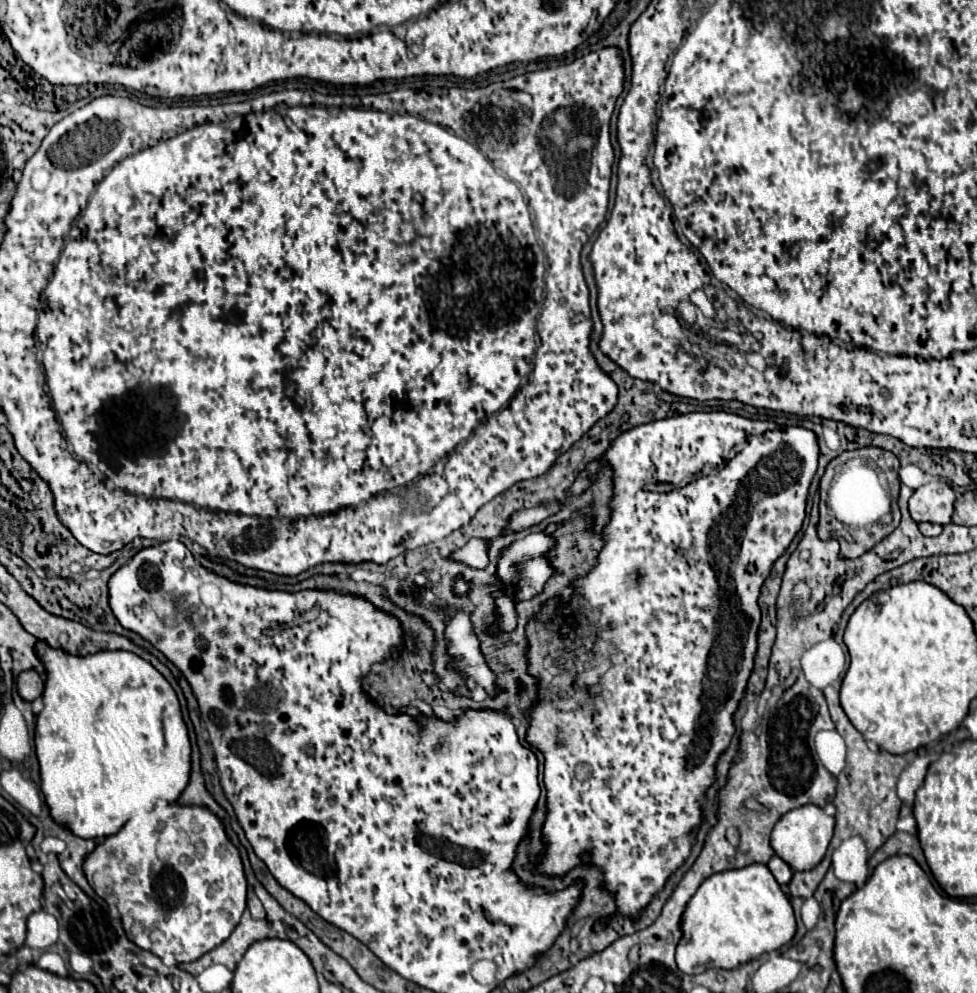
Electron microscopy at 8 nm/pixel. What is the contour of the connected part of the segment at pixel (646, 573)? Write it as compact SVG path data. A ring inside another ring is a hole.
M690 412L690 414L680 414L680 416L674 416L674 418L664 418L664 420L654 420L654 422L650 422L650 424L640 424L638 428L630 428L630 430L622 432L622 434L610 444L610 448L602 454L600 460L592 460L590 464L586 464L586 468L578 474L578 478L576 478L574 484L570 486L568 494L570 494L570 496L578 496L578 494L586 492L588 486L590 486L592 474L598 474L604 466L608 466L608 468L612 470L612 484L614 484L614 486L612 486L612 500L610 500L610 502L612 502L612 518L608 518L608 524L606 524L606 528L604 528L604 532L602 532L604 546L602 546L602 550L600 550L600 554L598 554L598 564L596 564L586 576L582 576L582 578L574 582L577 596L572 601L572 606L570 608L563 606L561 610L561 613L564 615L567 615L567 612L579 612L579 617L585 622L579 623L580 627L576 631L571 630L570 636L572 634L576 636L573 640L576 642L578 650L588 650L588 657L585 654L579 654L576 659L576 646L564 650L563 654L563 648L565 648L563 639L558 632L556 632L558 631L559 625L552 624L550 620L551 613L553 613L557 607L556 601L548 601L547 606L538 613L535 619L529 621L526 627L526 640L528 640L528 652L526 652L526 666L528 666L528 668L526 668L526 670L528 670L528 676L538 678L538 684L540 684L540 686L538 686L538 698L532 708L528 710L530 722L528 722L528 728L526 728L526 742L530 744L532 750L538 750L538 752L544 754L544 788L546 788L546 820L544 820L544 826L542 826L542 840L544 840L546 846L544 846L540 858L538 858L538 864L536 864L534 872L536 872L536 874L544 874L544 876L564 878L572 868L576 868L576 866L582 864L582 858L584 858L584 856L588 856L588 864L594 864L594 866L600 868L600 872L604 874L604 882L600 884L600 888L602 888L602 890L608 890L608 892L614 896L614 904L616 904L618 914L620 914L620 916L626 916L626 918L632 918L632 922L636 922L636 920L640 920L642 910L646 908L646 904L650 904L650 900L664 888L666 880L688 860L688 856L690 856L690 852L692 852L692 846L694 846L694 840L696 840L696 830L700 828L700 824L702 824L702 820L704 820L704 818L702 818L702 804L706 802L706 790L712 786L714 772L716 772L716 766L718 766L718 756L722 756L722 754L726 752L726 748L730 746L730 740L732 740L732 736L734 736L734 712L738 710L740 700L742 700L744 694L746 694L746 684L748 684L748 678L750 678L750 670L754 670L754 656L756 656L756 650L758 650L756 636L758 636L758 626L760 626L760 608L758 608L760 588L762 588L764 580L768 578L768 574L770 574L774 562L788 550L790 542L794 540L794 536L796 536L796 534L800 532L800 528L802 528L808 488L810 488L810 482L812 482L812 478L814 478L814 474L816 474L816 466L818 466L818 442L816 442L816 434L814 434L812 430L802 428L802 426L790 426L790 428L782 430L782 428L776 426L774 422L748 420L748 418L742 418L742 416L736 416L736 414L728 414L728 412ZM716 628L718 628L718 644L714 644L714 648L712 648ZM595 640L596 647L587 648L587 645L590 642L595 642ZM583 642L586 644L586 647L580 647L580 644ZM554 656L558 656L556 662L554 662L554 666L560 668L560 670L556 670L556 668L552 666L552 658L554 658ZM586 679L588 683L582 683L581 687L586 689L592 686L590 694L588 694L588 696L581 696L575 693L575 690L576 692L580 692L580 680Z

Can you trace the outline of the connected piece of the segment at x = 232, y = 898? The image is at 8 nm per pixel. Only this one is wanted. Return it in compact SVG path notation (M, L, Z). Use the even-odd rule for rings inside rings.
M166 804L160 806L154 818L128 820L118 834L104 838L104 842L86 856L84 872L96 894L118 908L128 938L166 964L194 962L220 946L232 934L247 908L249 886L242 860L228 840L222 822L208 808Z

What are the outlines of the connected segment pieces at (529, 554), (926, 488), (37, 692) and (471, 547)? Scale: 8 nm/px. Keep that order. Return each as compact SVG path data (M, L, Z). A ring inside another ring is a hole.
M550 524L546 532L528 534L514 542L498 562L498 578L504 584L518 582L522 588L520 596L524 598L536 596L554 572L544 558L544 554L554 546L554 538L550 536L554 530L556 524Z
M932 480L910 496L910 516L916 522L936 522L950 524L956 494L946 480Z
M26 670L16 678L16 686L18 686L18 694L32 702L34 698L42 696L44 692L44 680L40 678L40 674L36 670Z
M472 538L462 548L454 550L450 554L450 560L472 566L472 568L486 568L486 564L488 564L488 544L486 544L486 540Z

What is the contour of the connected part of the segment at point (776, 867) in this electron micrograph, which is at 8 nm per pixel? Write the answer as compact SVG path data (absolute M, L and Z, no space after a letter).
M772 856L770 862L768 862L766 866L770 868L770 872L774 874L774 878L776 878L778 884L788 884L788 882L790 882L790 878L792 878L792 870L790 870L790 866L788 866L782 858Z

